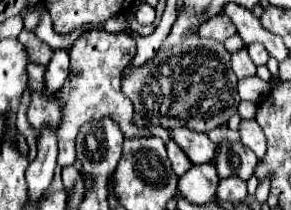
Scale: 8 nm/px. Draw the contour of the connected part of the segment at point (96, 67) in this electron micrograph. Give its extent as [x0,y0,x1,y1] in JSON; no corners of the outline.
[58,27,152,165]

